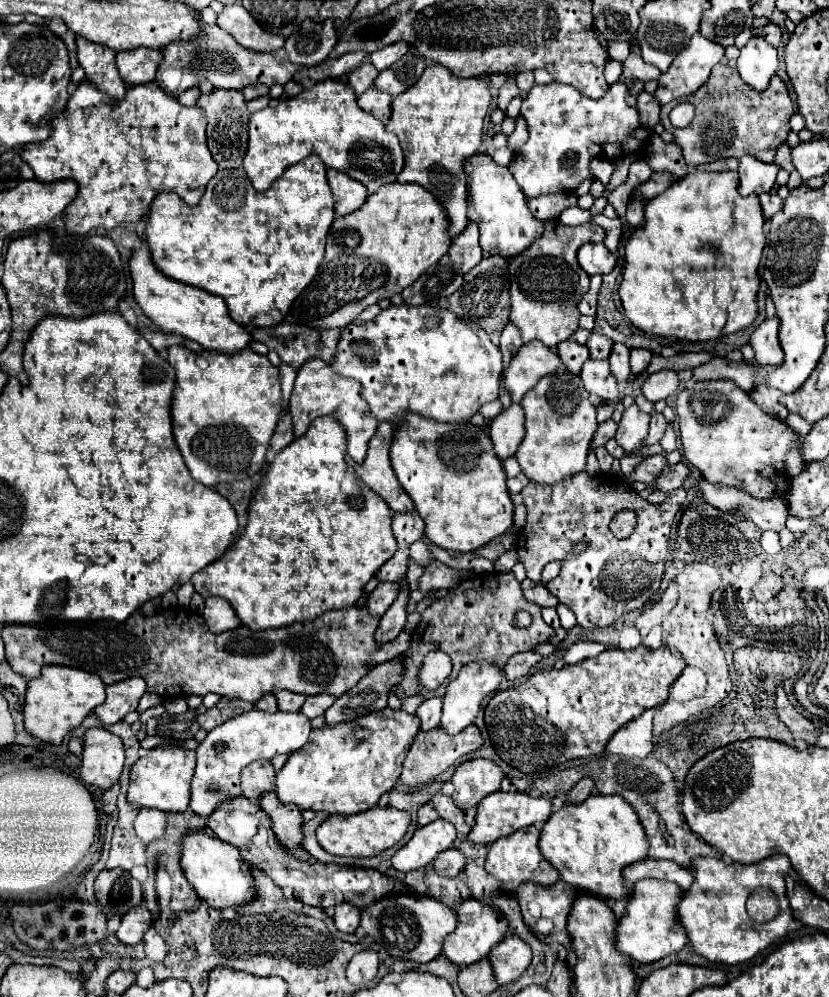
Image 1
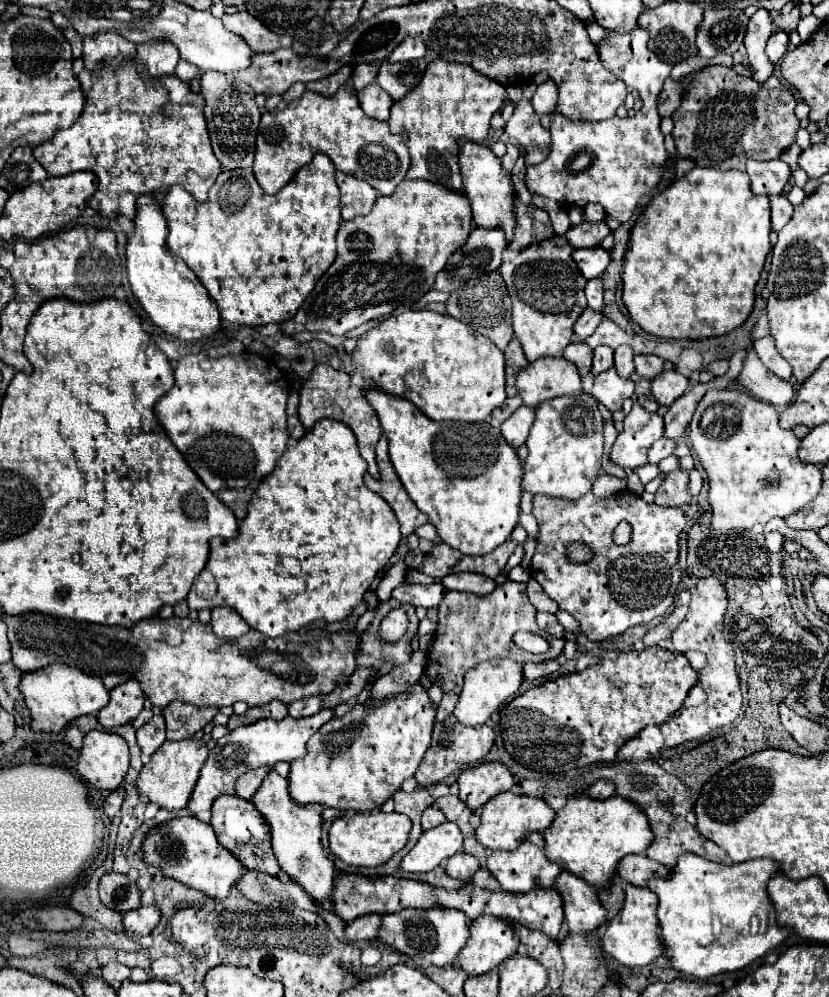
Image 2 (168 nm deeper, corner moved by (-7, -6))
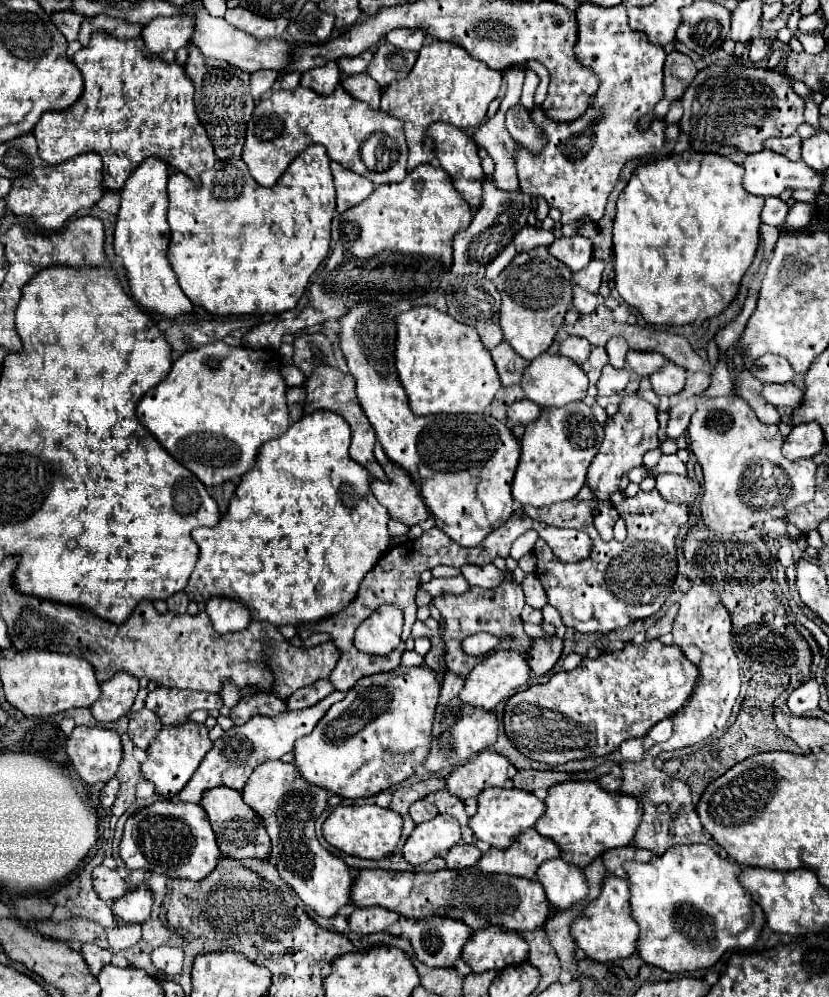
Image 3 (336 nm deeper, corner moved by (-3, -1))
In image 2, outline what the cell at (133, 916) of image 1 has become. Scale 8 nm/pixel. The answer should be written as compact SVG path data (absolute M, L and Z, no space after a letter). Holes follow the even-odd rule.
M139 906L137 910L129 910L127 914L123 914L123 928L131 938L149 936L159 920L161 912L157 906Z

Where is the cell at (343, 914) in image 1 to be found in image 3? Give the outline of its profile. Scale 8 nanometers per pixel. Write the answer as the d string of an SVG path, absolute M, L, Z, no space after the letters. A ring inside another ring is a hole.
M355 907L355 911L349 915L349 927L353 933L359 935L385 931L395 921L399 921L399 915L383 907Z

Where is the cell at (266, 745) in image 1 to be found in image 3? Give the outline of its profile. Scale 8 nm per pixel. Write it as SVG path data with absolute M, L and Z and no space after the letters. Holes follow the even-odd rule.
M333 691L331 695L327 695L323 701L319 701L317 705L313 705L311 709L301 709L301 711L285 711L281 715L275 717L253 717L251 721L247 721L241 727L231 727L229 731L225 731L215 743L213 749L205 755L205 759L201 761L201 765L197 767L197 771L193 773L193 777L189 779L189 783L179 791L179 801L183 803L199 803L201 795L205 789L211 787L219 787L221 785L221 773L227 767L233 765L249 765L249 767L257 767L269 759L281 759L285 753L293 751L293 745L299 737L309 735L315 725L319 723L319 719L327 713L327 709L341 701L345 697L345 693L341 691Z

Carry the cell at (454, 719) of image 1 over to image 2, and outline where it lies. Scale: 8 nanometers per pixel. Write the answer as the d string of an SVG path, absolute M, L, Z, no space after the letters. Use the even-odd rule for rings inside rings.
M495 658L491 662L483 662L475 668L471 668L465 674L465 686L459 694L459 702L453 710L453 716L457 718L457 722L463 722L465 726L477 726L477 724L485 724L489 720L489 716L501 706L507 704L509 698L513 700L513 696L517 694L519 686L523 680L523 668L517 662L511 662L509 658Z

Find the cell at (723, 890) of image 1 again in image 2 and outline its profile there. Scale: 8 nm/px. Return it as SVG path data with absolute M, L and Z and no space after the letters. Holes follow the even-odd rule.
M683 854L679 856L679 862L673 868L673 876L669 880L653 878L647 886L659 898L657 918L661 922L661 938L667 948L665 956L669 958L669 964L689 976L709 978L713 974L741 970L767 954L771 948L779 946L791 934L791 928L779 926L777 912L767 894L767 882L775 874L781 874L781 868L769 858L725 866L699 858L697 854Z

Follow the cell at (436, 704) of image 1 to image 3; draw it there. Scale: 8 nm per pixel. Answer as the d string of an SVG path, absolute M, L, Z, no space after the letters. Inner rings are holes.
M445 671L445 679L441 683L441 695L439 695L439 703L445 705L447 701L451 701L451 697L455 697L465 685L465 677L463 675L457 675L457 673L451 673L451 671Z

